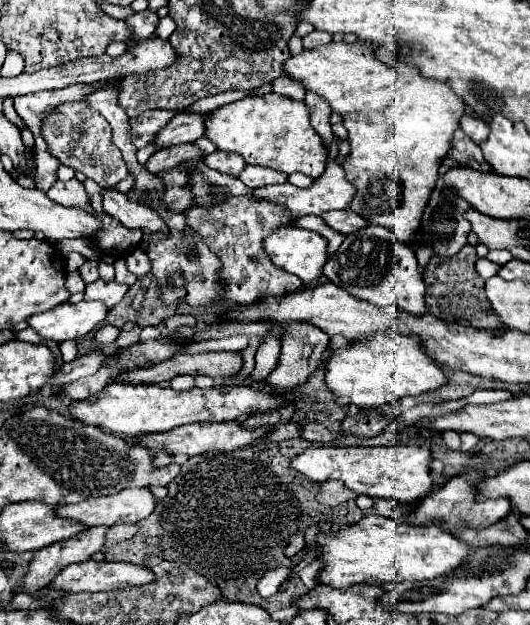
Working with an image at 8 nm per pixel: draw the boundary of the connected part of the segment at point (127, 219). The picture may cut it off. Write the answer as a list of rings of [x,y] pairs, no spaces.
[[[103,189],[103,211],[115,219],[119,219],[129,229],[143,229],[143,241],[141,247],[147,249],[147,237],[155,231],[165,231],[161,217],[157,213],[149,211],[147,205],[131,201],[125,193],[119,193],[115,189]]]

